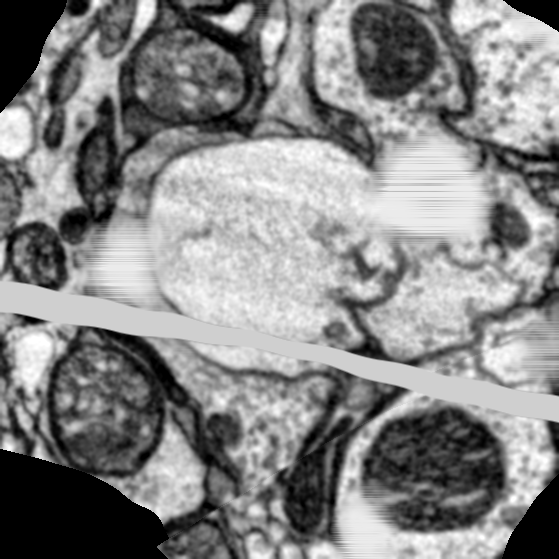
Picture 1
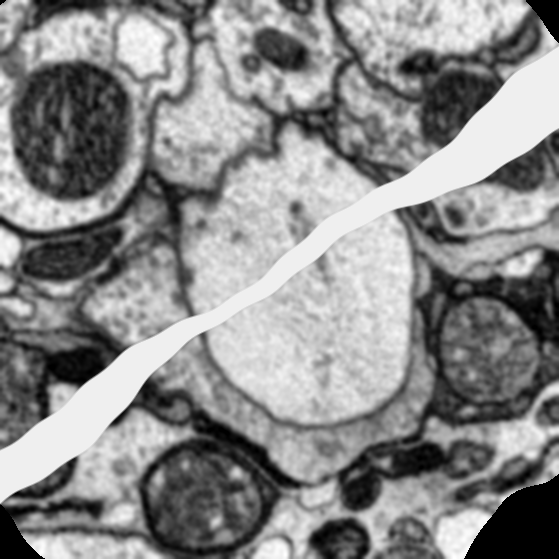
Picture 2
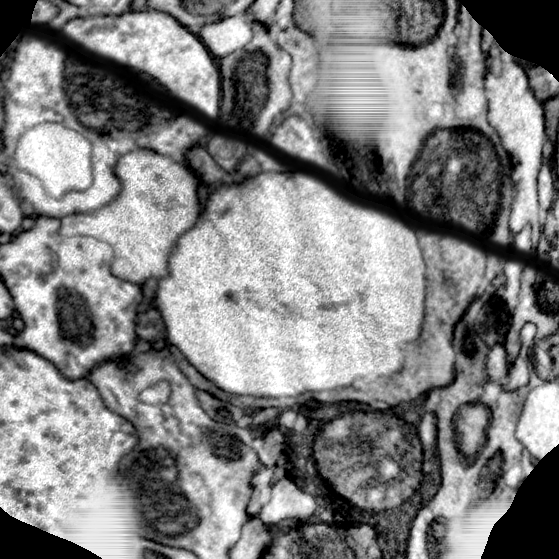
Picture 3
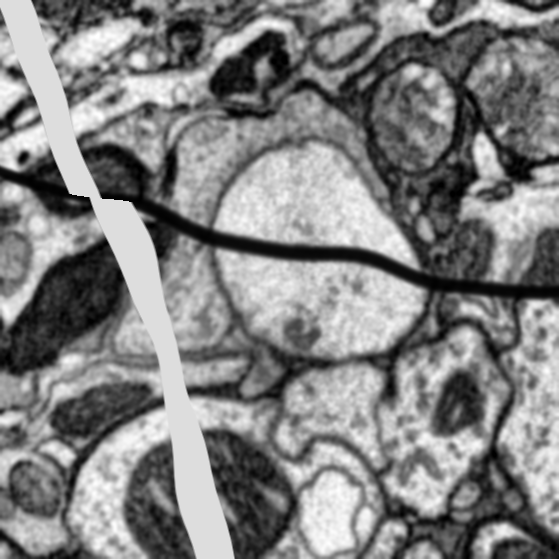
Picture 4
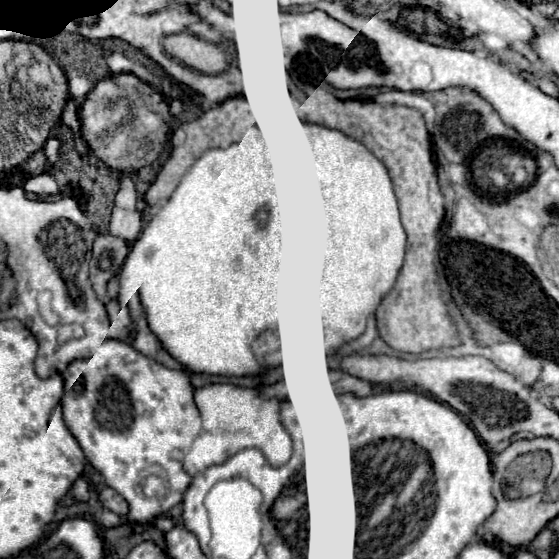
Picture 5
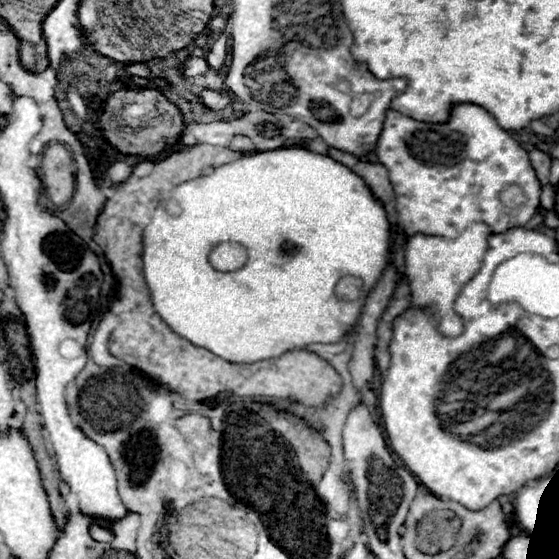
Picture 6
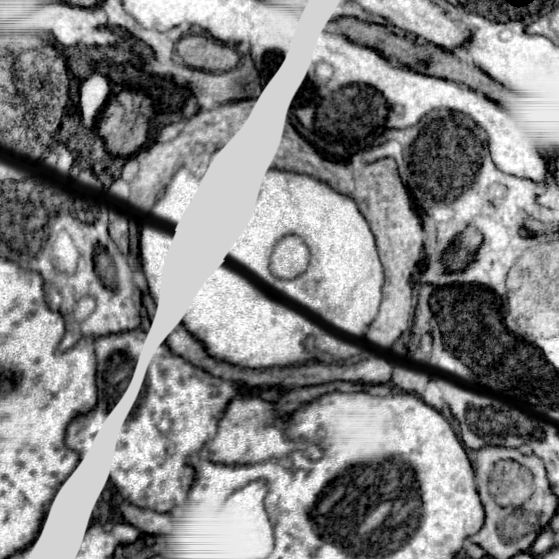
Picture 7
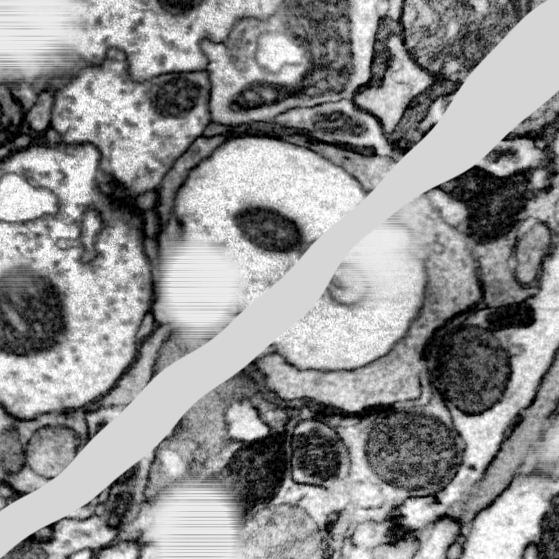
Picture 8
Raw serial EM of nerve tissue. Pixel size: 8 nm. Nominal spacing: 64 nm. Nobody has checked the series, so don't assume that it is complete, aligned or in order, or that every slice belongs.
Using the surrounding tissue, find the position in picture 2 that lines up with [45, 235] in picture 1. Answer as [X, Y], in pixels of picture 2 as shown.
[354, 525]

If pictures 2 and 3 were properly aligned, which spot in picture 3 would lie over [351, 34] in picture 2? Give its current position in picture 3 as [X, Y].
[57, 375]

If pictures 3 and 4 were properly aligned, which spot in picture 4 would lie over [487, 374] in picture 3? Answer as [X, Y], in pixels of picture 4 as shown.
[282, 56]

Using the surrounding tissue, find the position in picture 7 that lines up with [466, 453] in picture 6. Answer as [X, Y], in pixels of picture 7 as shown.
[435, 495]

